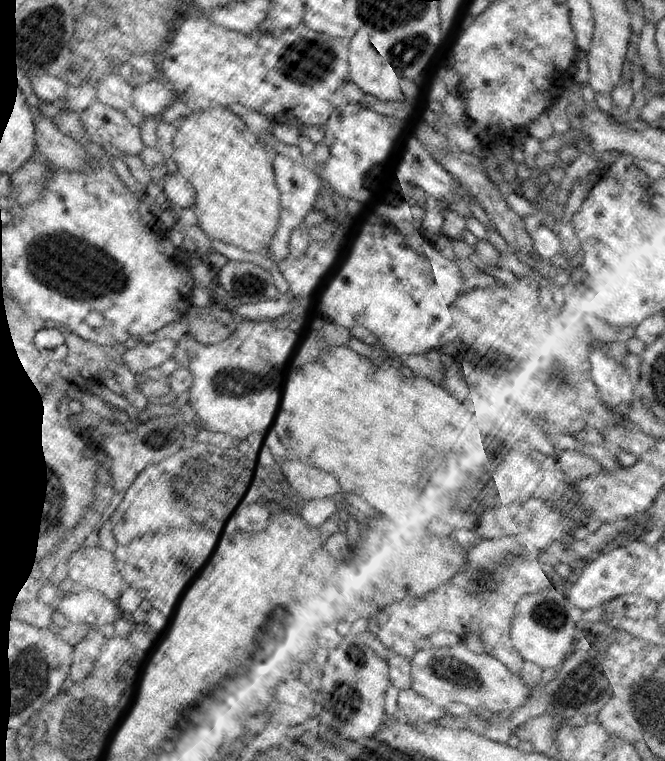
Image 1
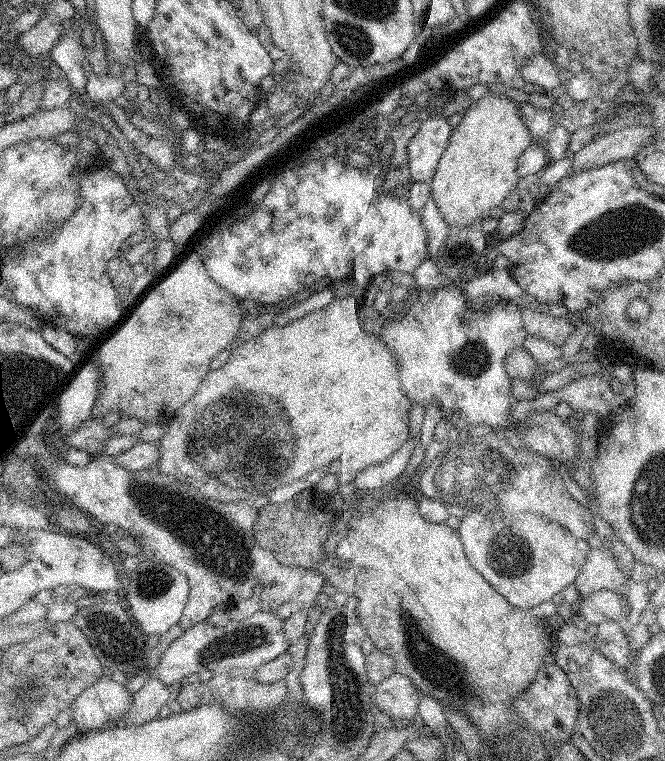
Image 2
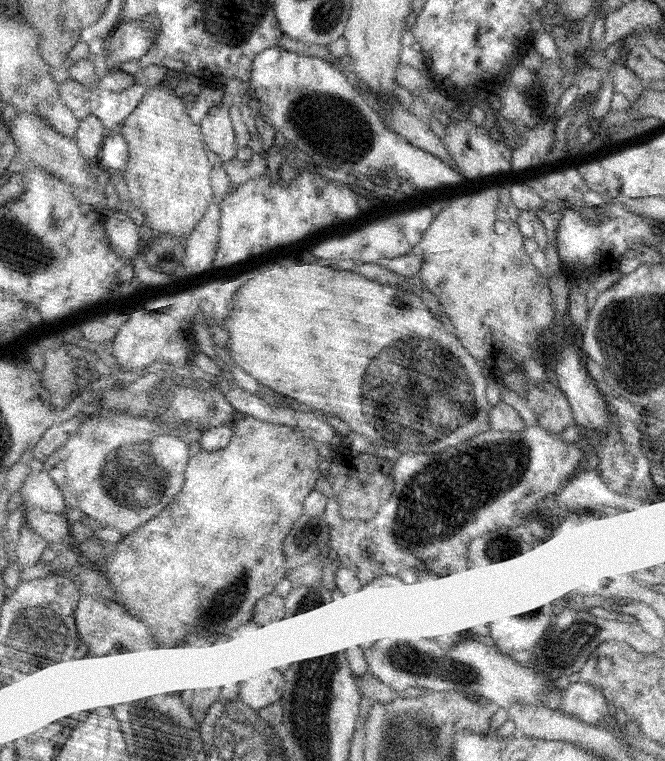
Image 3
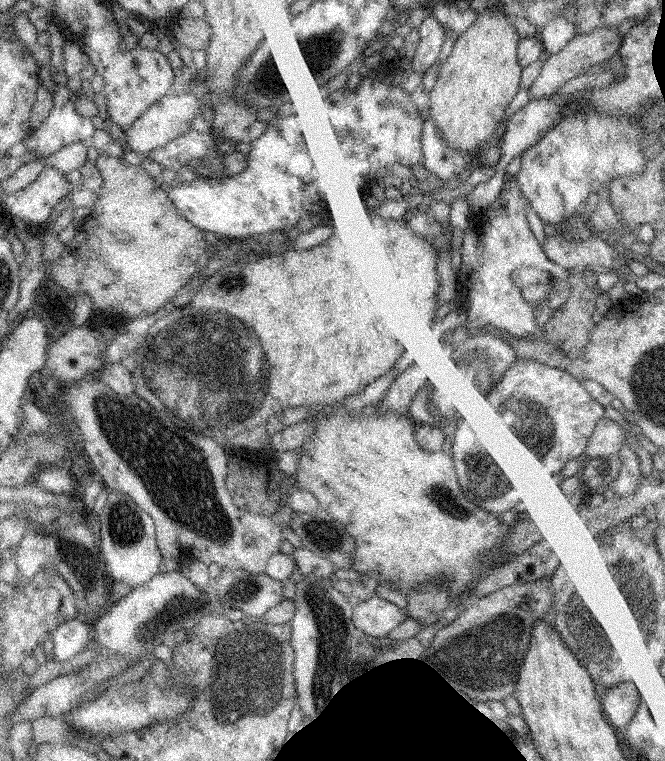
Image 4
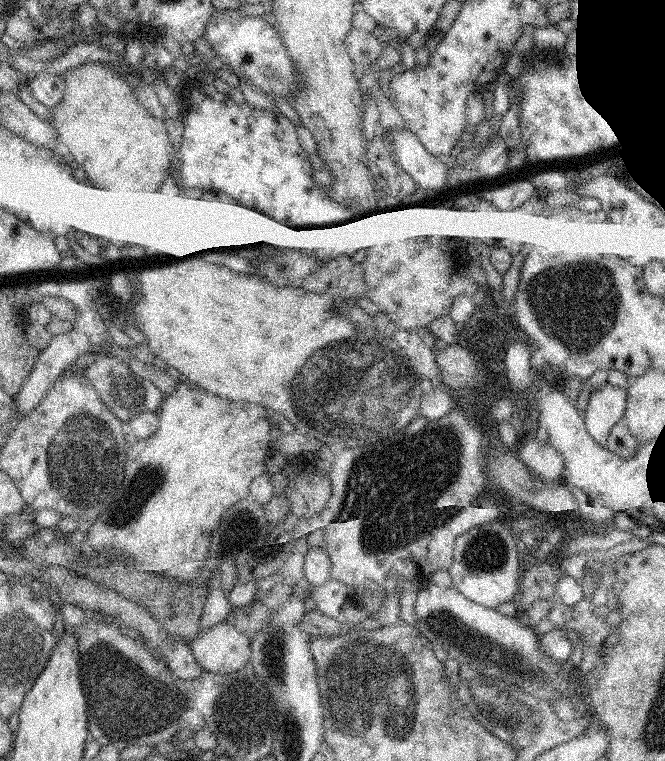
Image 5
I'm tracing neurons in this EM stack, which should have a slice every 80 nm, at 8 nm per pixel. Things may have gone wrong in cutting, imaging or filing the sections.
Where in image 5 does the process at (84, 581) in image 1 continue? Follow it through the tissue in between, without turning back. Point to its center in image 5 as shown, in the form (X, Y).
(6, 498)

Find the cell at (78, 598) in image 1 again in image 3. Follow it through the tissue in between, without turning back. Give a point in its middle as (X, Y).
(53, 528)

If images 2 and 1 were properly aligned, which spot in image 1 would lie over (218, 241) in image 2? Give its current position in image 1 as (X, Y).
(454, 270)

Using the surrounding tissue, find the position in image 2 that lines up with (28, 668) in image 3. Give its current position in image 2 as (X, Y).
(627, 750)

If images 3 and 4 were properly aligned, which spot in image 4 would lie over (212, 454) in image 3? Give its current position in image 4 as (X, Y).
(430, 456)

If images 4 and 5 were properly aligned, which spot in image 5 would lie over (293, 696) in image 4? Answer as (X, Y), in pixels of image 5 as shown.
(325, 723)

